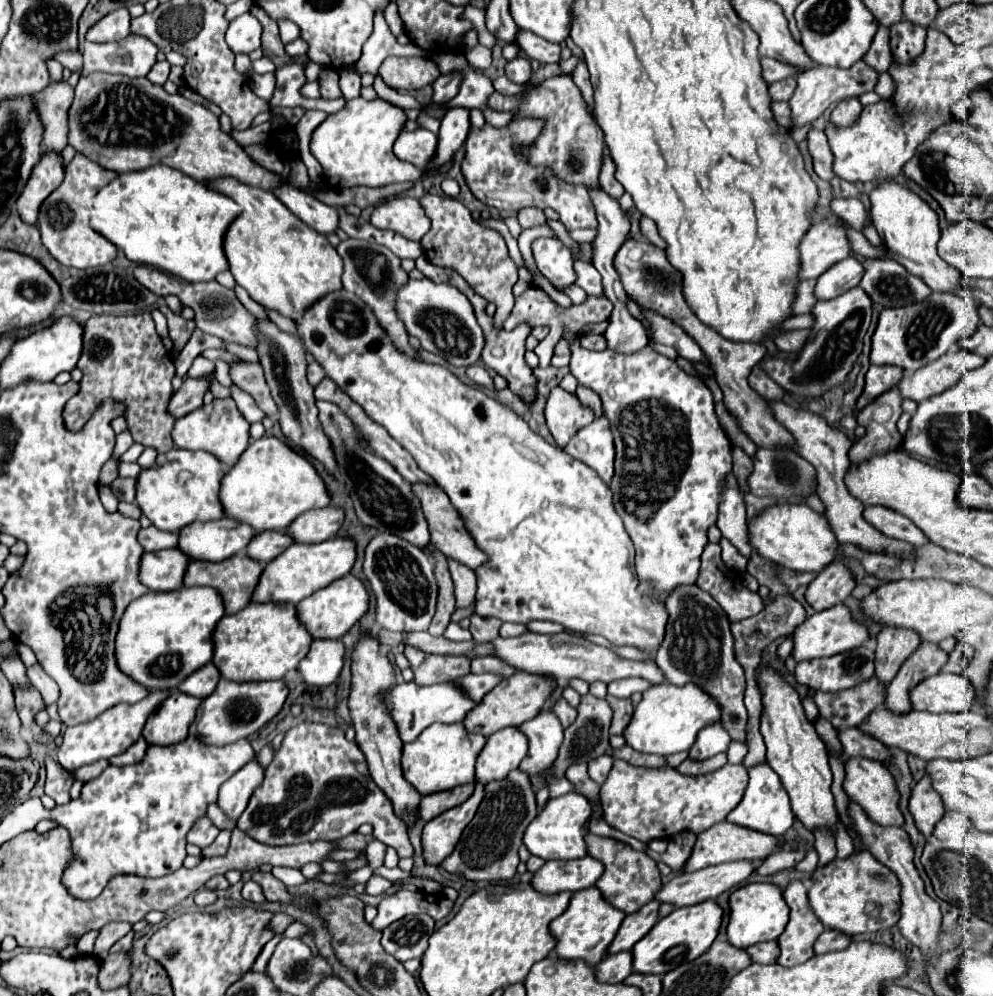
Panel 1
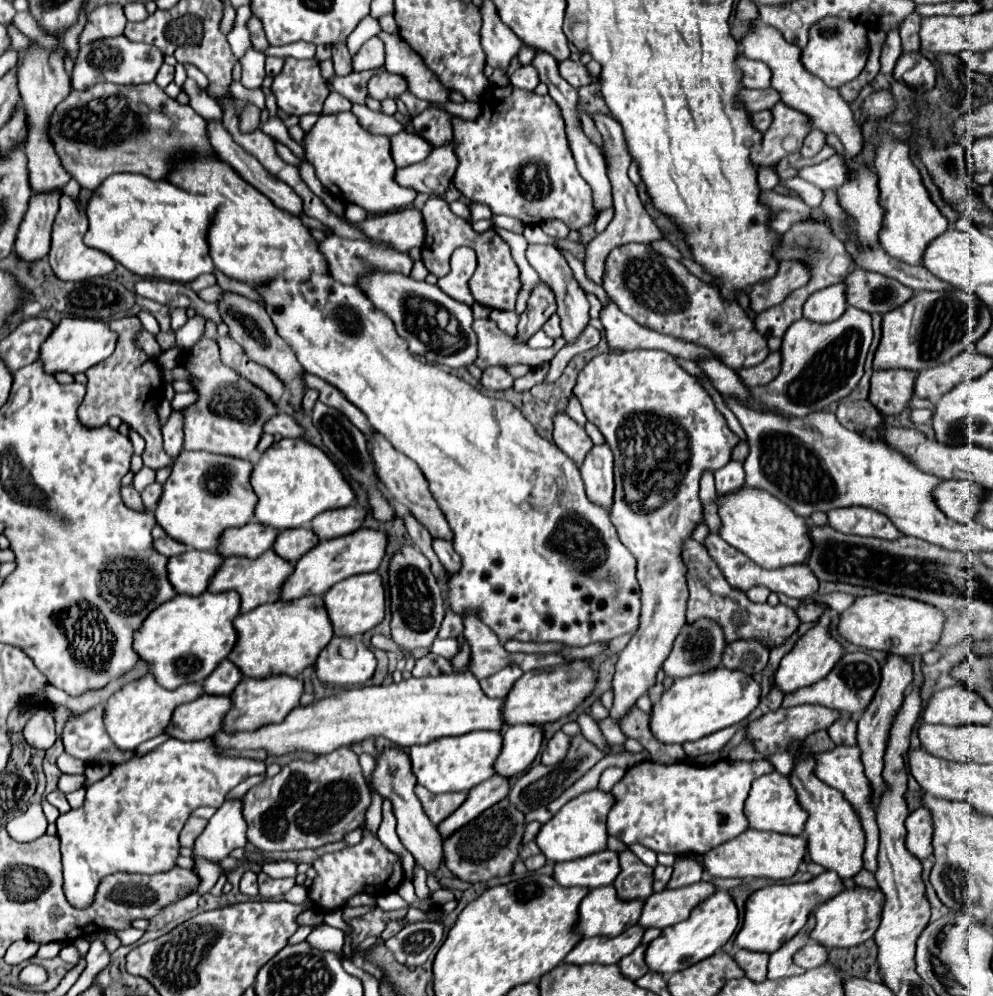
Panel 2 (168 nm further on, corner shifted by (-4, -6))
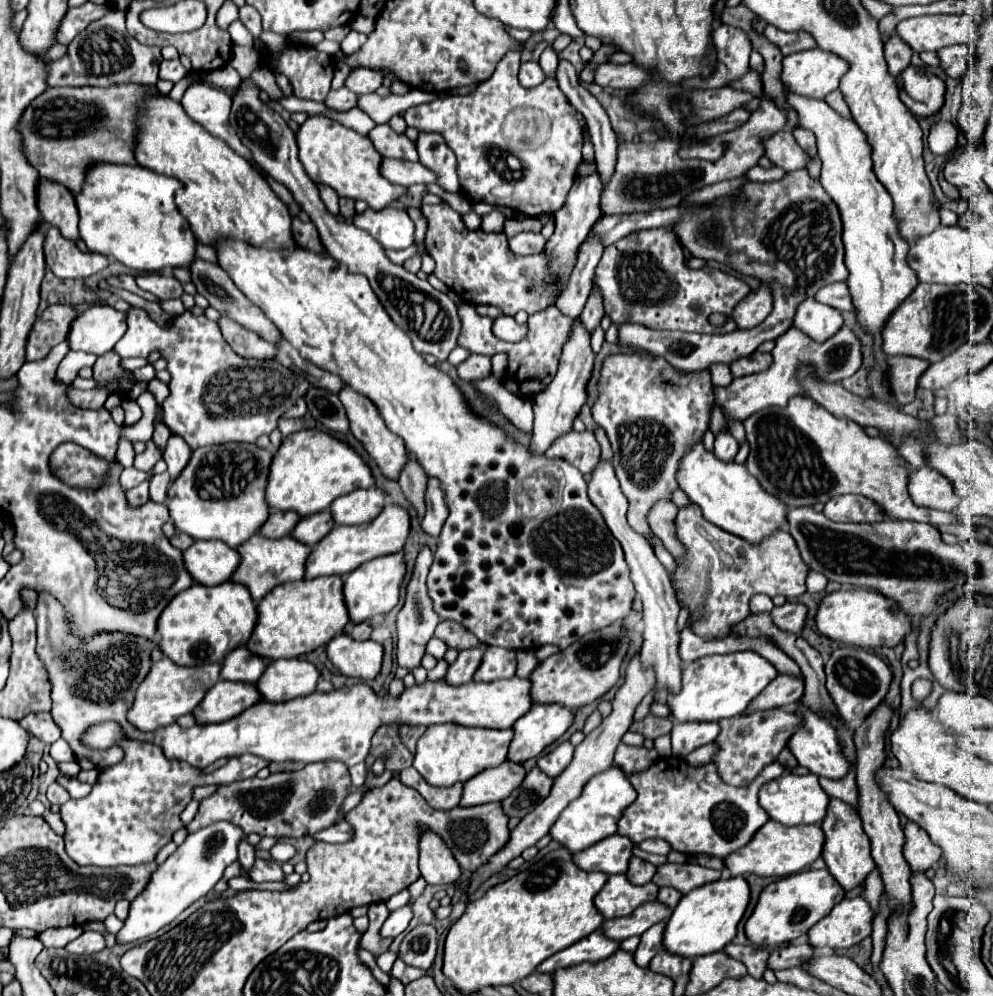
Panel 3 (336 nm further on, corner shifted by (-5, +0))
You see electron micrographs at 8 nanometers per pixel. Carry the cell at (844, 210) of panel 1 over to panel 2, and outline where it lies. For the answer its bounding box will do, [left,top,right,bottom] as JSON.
[782,178,824,206]

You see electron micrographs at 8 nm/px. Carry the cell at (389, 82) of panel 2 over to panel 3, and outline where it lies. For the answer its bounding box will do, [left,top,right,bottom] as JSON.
[345,70,381,94]

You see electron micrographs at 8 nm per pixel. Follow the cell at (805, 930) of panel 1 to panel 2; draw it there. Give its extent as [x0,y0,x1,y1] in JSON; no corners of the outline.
[768,928,812,980]

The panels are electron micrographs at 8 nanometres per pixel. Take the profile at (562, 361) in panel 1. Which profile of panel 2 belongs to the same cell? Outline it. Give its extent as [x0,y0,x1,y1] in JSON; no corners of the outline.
[528,330,554,348]

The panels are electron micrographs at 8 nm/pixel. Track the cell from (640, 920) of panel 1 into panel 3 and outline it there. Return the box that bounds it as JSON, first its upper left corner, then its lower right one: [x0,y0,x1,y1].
[537,930,617,974]

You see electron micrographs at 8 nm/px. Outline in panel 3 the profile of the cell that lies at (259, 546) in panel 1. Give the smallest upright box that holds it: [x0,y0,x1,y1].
[293,510,335,546]

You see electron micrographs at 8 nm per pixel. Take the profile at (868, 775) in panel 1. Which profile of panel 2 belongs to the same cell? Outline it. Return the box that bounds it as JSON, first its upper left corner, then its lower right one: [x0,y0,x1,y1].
[816,746,879,872]

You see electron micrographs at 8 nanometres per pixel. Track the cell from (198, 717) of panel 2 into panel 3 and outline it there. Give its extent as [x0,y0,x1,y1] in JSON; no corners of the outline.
[193,680,261,724]

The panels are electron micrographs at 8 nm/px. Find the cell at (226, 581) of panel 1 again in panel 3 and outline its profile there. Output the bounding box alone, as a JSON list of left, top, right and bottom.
[231,534,311,602]

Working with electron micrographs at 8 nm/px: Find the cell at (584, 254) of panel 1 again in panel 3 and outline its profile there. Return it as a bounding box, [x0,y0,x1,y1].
[595,228,749,332]

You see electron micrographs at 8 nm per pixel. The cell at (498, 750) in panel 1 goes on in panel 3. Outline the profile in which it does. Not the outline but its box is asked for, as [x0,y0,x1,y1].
[509,704,575,764]

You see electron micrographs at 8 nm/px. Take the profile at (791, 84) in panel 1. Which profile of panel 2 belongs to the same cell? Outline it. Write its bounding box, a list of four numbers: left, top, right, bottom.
[740,88,780,112]

